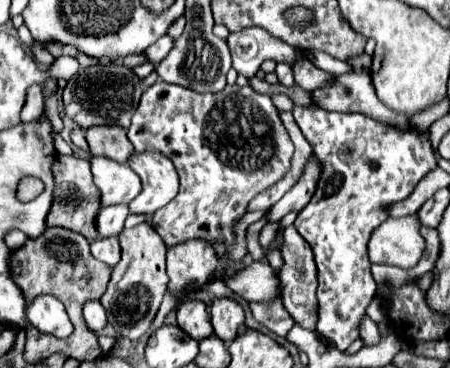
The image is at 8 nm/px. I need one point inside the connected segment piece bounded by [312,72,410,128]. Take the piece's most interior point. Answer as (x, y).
(354, 92)

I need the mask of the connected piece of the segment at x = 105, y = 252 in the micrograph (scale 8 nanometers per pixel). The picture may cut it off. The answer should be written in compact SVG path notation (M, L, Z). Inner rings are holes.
M96 238L92 244L90 244L90 250L92 254L108 264L108 266L116 266L118 260L120 260L120 244L118 244L118 238Z

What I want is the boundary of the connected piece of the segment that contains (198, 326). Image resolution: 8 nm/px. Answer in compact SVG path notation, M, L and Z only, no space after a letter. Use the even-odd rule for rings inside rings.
M186 300L178 306L178 326L196 340L212 334L212 322L208 306L202 300Z

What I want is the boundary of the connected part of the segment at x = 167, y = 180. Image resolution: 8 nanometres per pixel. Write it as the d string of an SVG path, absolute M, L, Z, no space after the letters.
M134 154L128 166L142 178L142 192L130 202L130 212L152 214L178 194L178 174L166 156Z

